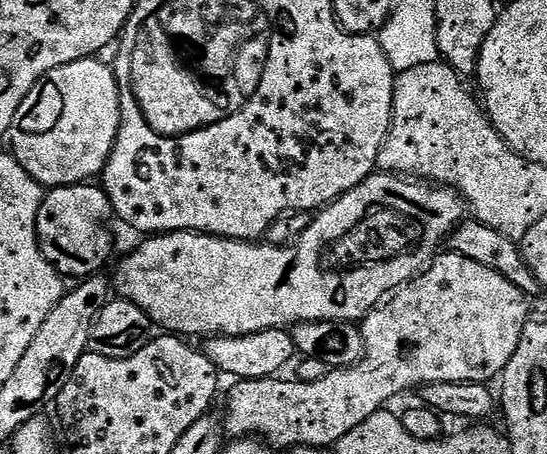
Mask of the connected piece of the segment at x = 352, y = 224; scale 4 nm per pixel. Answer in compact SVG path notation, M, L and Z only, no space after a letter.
M375 171L369 177L365 177L355 189L348 191L342 197L338 197L331 205L325 206L311 220L309 227L288 245L233 241L227 237L213 237L211 233L164 233L147 236L143 240L146 242L139 249L132 250L119 263L118 270L112 273L112 289L121 300L136 303L136 307L140 307L140 311L144 311L144 315L148 315L159 330L170 335L181 335L186 339L252 335L269 329L286 329L287 327L299 325L301 321L348 321L358 323L361 322L363 317L367 317L372 310L383 304L388 295L401 289L407 281L413 281L434 262L435 257L439 256L440 250L447 244L450 234L454 232L454 228L462 224L467 213L467 206L455 189L439 187L433 183L419 183L417 180L407 179L402 175Z

